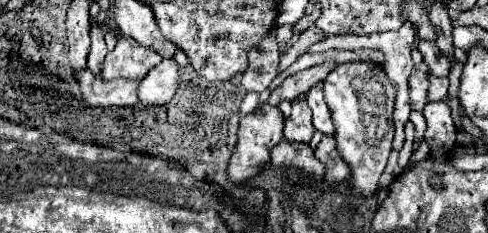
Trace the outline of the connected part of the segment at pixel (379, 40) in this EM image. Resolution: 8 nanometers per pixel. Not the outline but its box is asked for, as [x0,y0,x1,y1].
[309,21,417,149]

